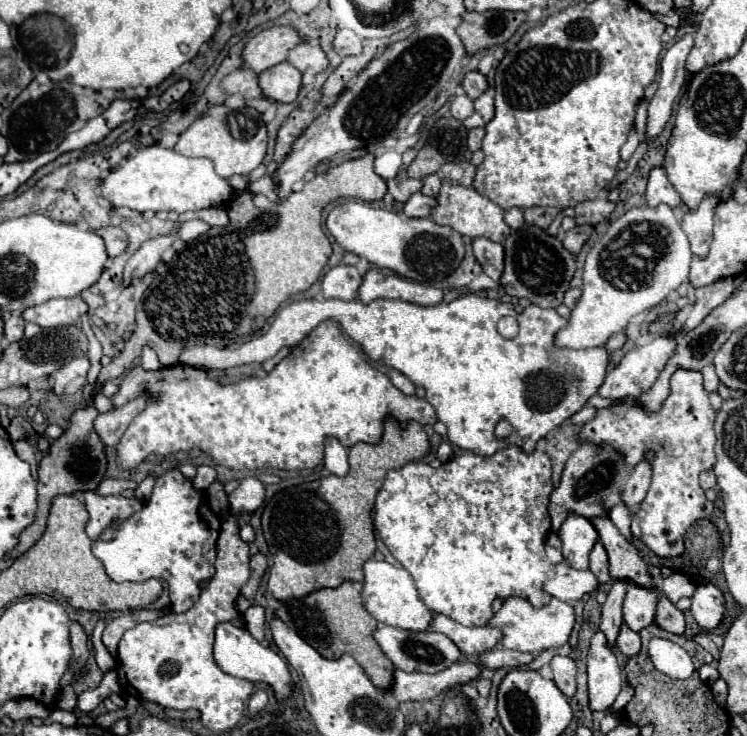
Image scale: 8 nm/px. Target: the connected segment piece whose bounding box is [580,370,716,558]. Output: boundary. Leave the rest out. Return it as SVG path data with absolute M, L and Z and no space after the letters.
M680 370L672 376L672 394L656 414L646 414L642 408L620 404L598 410L596 418L584 424L580 438L586 442L608 442L624 454L628 468L644 458L646 450L658 448L652 462L652 486L640 504L640 528L642 542L662 558L674 558L685 551L684 536L688 526L698 518L708 518L714 504L706 500L704 490L698 486L698 474L712 470L714 456L714 416L710 408L708 392L702 386L700 372Z

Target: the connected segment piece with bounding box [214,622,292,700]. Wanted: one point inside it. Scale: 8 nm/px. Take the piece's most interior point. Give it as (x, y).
(236, 651)

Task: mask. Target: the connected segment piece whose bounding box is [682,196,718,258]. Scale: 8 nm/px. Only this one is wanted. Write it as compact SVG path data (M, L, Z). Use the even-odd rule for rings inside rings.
M706 196L698 206L698 210L686 212L682 218L682 230L690 240L692 254L698 258L708 256L708 248L712 242L712 216L716 204L718 202L712 196Z

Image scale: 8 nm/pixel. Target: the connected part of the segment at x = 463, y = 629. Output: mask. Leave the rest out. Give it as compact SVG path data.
M444 614L434 616L430 630L446 634L468 656L484 654L484 652L492 650L502 640L502 632L498 628L492 628L492 626L468 628L468 626L462 626Z

